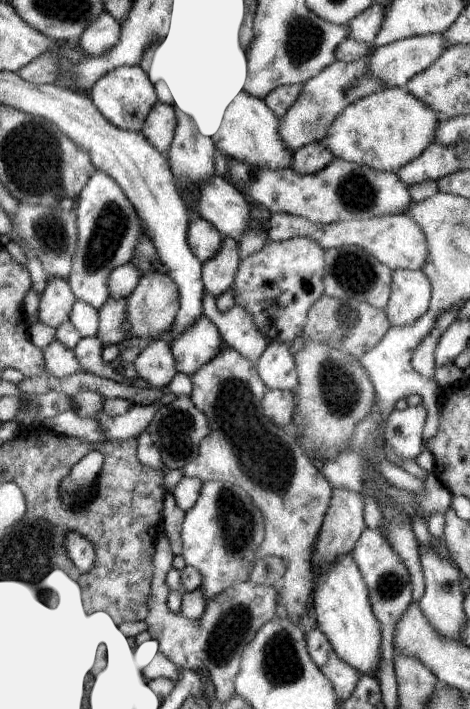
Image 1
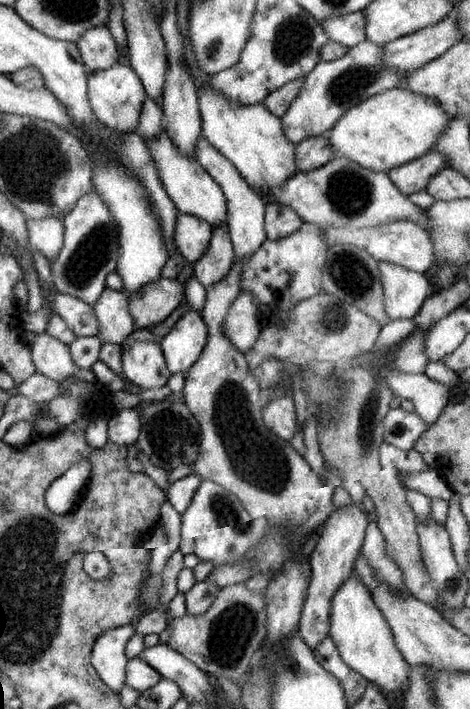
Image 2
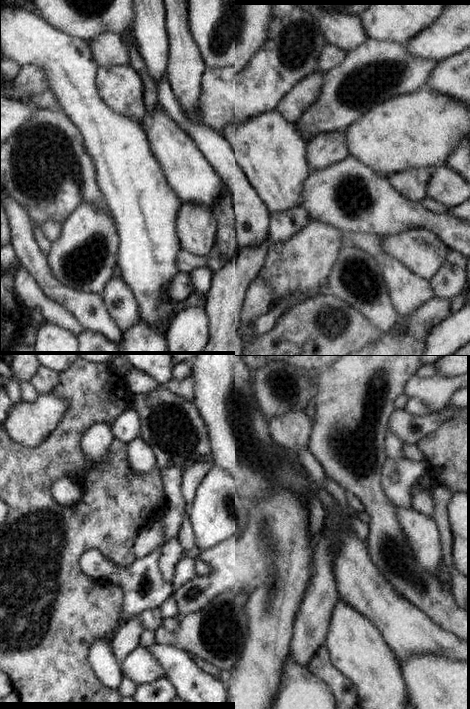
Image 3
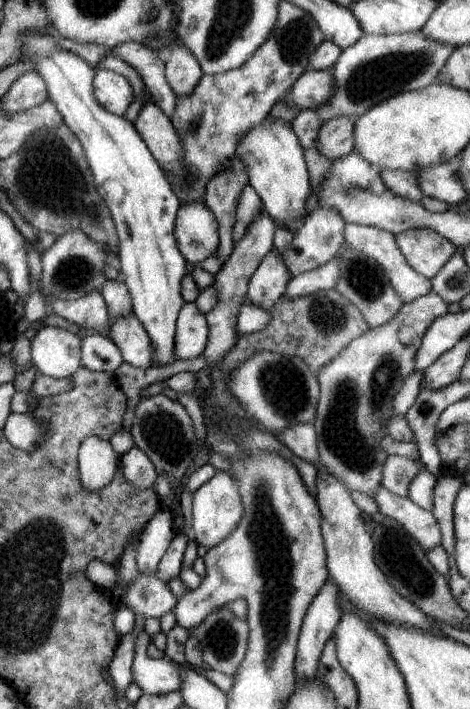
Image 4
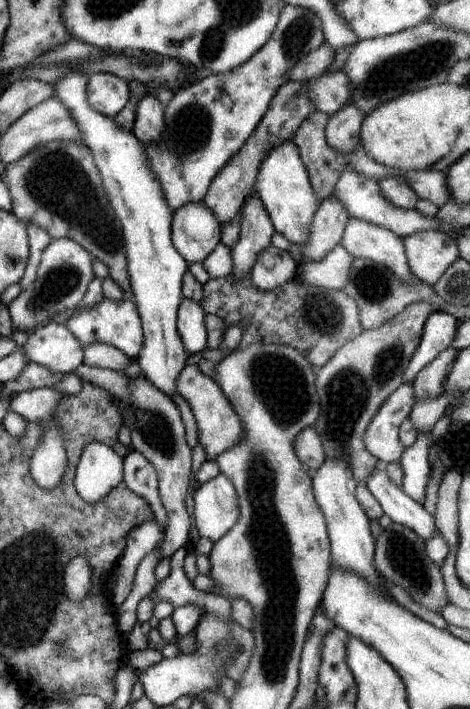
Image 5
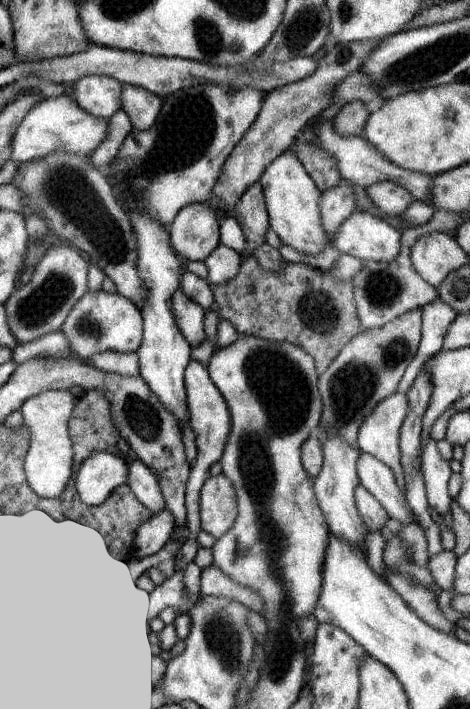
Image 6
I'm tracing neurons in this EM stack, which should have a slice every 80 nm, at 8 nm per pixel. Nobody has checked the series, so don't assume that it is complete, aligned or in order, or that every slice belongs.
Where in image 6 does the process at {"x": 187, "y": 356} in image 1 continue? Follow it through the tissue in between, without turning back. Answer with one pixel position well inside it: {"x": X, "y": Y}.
{"x": 189, "y": 319}

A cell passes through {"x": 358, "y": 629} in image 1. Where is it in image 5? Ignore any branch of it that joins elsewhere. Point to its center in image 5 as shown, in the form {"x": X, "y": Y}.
{"x": 382, "y": 707}

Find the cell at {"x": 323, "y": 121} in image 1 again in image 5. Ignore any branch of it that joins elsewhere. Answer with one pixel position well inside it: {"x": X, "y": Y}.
{"x": 380, "y": 68}

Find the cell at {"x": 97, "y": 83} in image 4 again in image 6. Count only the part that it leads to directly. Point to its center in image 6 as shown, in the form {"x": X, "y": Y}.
{"x": 100, "y": 96}

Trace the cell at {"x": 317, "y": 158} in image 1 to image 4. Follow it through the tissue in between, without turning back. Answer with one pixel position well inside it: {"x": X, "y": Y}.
{"x": 335, "y": 139}

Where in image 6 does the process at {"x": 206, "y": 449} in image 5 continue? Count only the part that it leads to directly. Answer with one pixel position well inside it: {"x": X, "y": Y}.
{"x": 208, "y": 414}

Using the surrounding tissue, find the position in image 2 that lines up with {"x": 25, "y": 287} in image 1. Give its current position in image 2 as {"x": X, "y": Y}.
{"x": 19, "y": 289}

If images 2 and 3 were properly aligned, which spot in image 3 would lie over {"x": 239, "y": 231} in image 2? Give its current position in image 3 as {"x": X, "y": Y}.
{"x": 245, "y": 234}

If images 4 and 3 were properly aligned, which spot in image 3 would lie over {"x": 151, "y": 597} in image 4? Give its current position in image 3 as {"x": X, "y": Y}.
{"x": 151, "y": 590}

